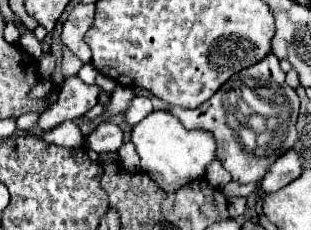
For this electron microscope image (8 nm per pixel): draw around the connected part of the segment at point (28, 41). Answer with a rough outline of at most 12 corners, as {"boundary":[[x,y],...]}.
{"boundary":[[16,20],[29,32],[20,38],[21,49],[38,59],[43,54],[41,43],[33,30]]}

